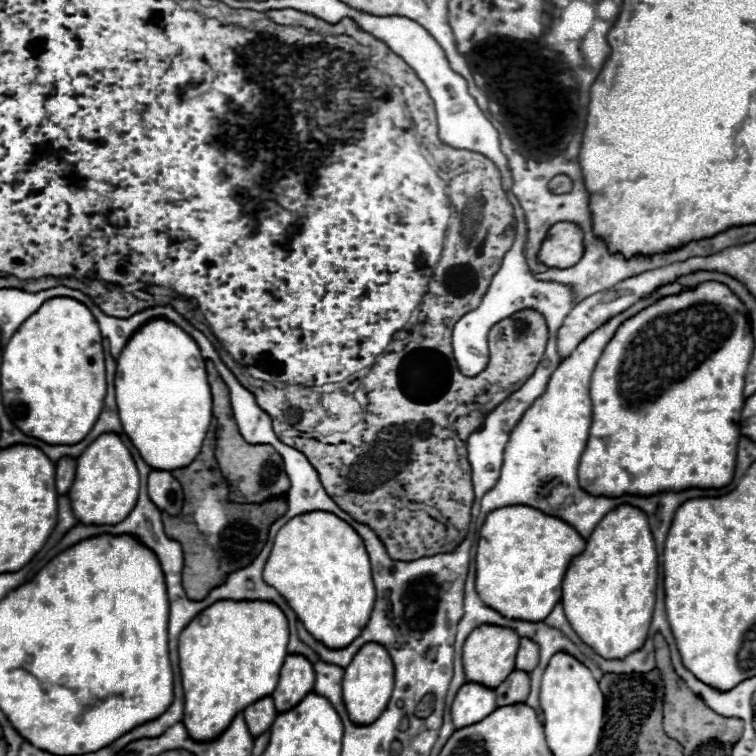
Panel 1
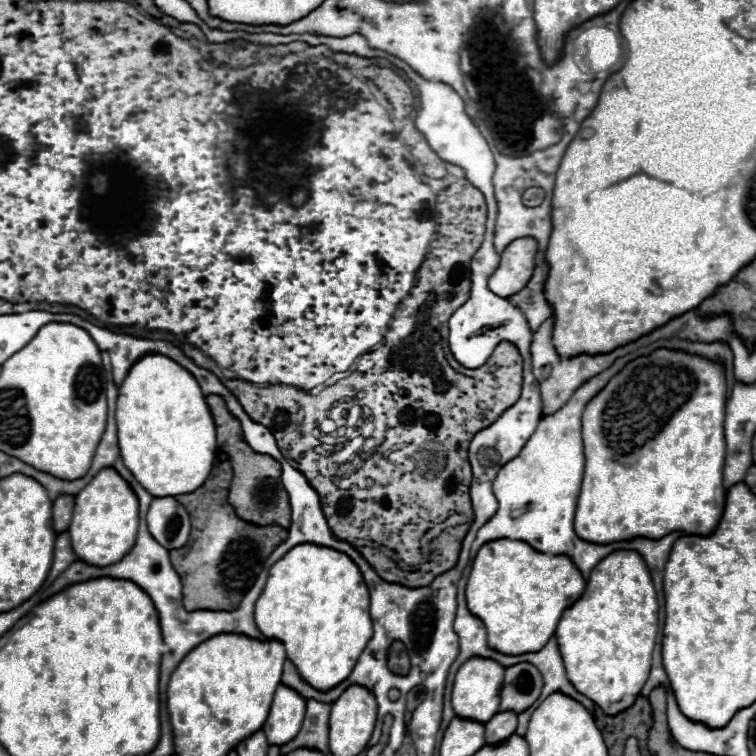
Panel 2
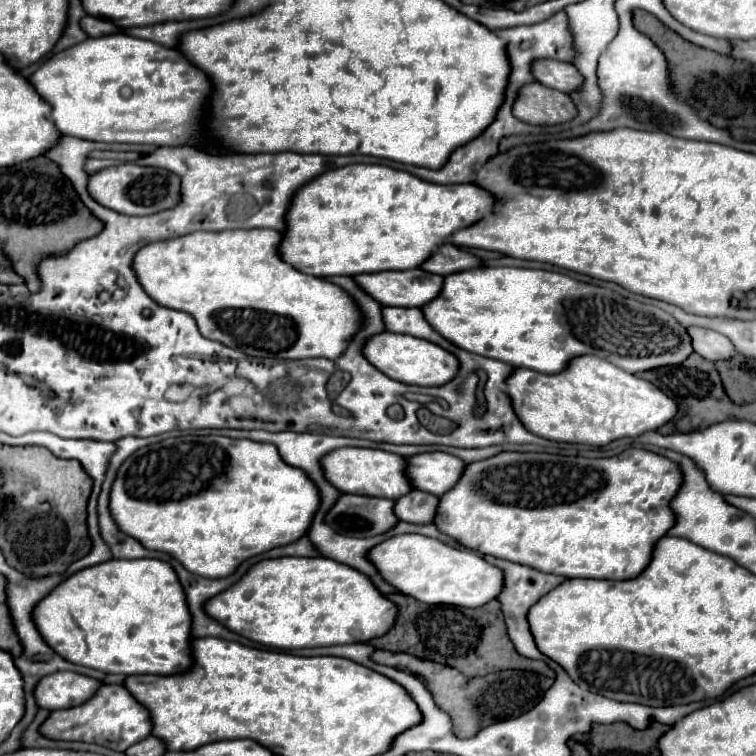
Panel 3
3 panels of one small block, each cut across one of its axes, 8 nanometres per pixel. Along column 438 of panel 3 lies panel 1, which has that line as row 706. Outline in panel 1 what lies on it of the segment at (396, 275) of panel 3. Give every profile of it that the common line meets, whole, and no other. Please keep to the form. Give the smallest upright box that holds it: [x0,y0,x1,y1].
[272,654,316,712]

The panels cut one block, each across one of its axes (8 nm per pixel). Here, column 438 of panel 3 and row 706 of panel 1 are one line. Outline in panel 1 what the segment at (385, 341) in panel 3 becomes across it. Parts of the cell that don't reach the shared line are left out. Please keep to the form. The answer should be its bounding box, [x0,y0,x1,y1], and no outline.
[342,642,394,724]

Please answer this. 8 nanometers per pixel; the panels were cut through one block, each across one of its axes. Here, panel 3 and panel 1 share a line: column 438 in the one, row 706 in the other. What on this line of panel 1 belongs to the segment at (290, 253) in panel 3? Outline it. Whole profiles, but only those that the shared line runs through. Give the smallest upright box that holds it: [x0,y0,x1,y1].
[178,600,288,740]

